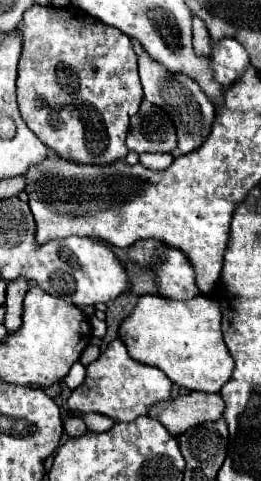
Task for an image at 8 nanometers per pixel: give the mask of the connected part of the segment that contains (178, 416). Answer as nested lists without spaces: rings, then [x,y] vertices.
[[[191,391],[187,395],[179,395],[177,399],[165,399],[163,403],[155,403],[149,409],[149,417],[161,421],[163,427],[177,437],[189,427],[217,421],[223,409],[225,403],[219,393]]]

